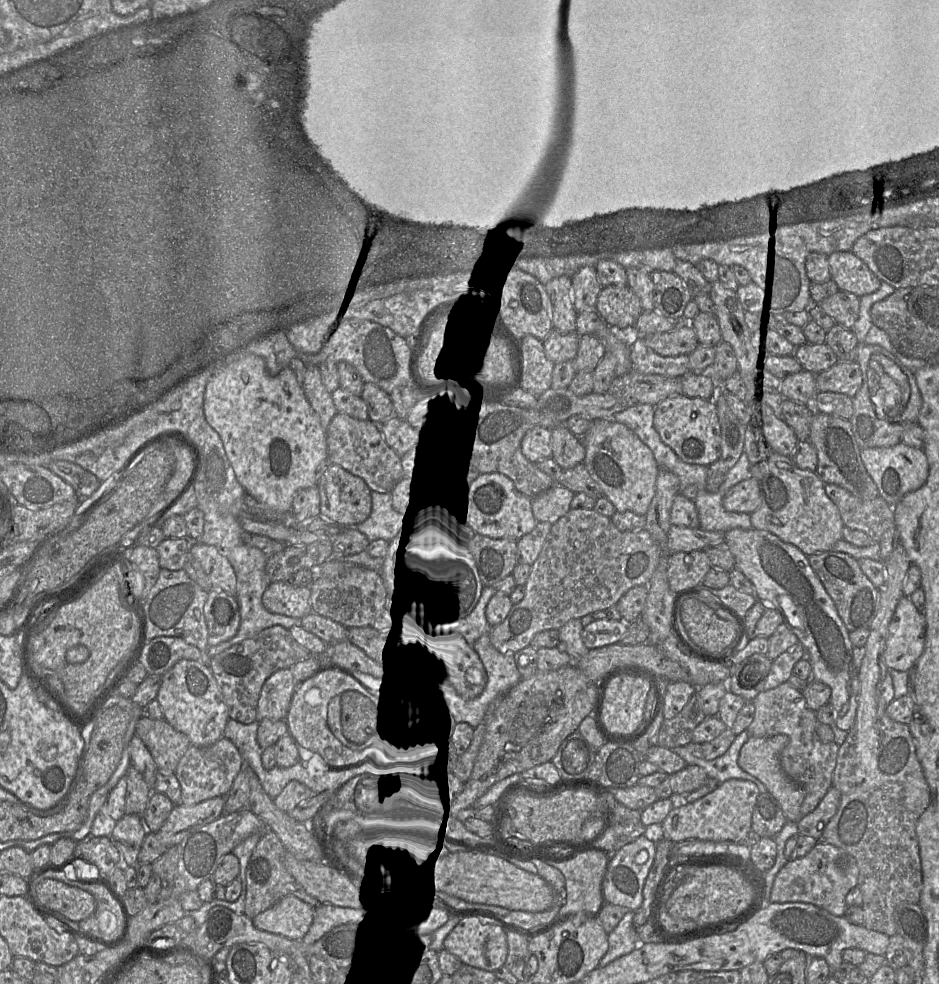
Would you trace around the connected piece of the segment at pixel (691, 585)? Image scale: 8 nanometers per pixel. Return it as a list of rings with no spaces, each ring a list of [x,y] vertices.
[[[705,551],[676,552],[668,559],[667,577],[671,591],[689,595],[702,585],[712,564]]]

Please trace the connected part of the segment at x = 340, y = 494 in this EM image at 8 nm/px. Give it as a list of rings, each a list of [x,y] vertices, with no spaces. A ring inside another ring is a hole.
[[[329,464],[318,482],[321,517],[340,527],[365,522],[372,513],[372,493],[359,477]]]

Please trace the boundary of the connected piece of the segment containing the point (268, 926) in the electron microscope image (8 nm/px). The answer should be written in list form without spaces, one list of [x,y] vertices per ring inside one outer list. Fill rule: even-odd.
[[[288,895],[252,920],[254,926],[262,931],[302,940],[313,923],[314,913],[314,907]]]

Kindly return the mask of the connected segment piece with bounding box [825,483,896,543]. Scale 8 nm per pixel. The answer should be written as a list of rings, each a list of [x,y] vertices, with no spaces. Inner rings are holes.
[[[830,483],[825,484],[825,491],[838,507],[844,525],[865,532],[875,543],[880,542],[888,528],[896,526],[893,507],[881,496],[869,501],[862,500]]]

